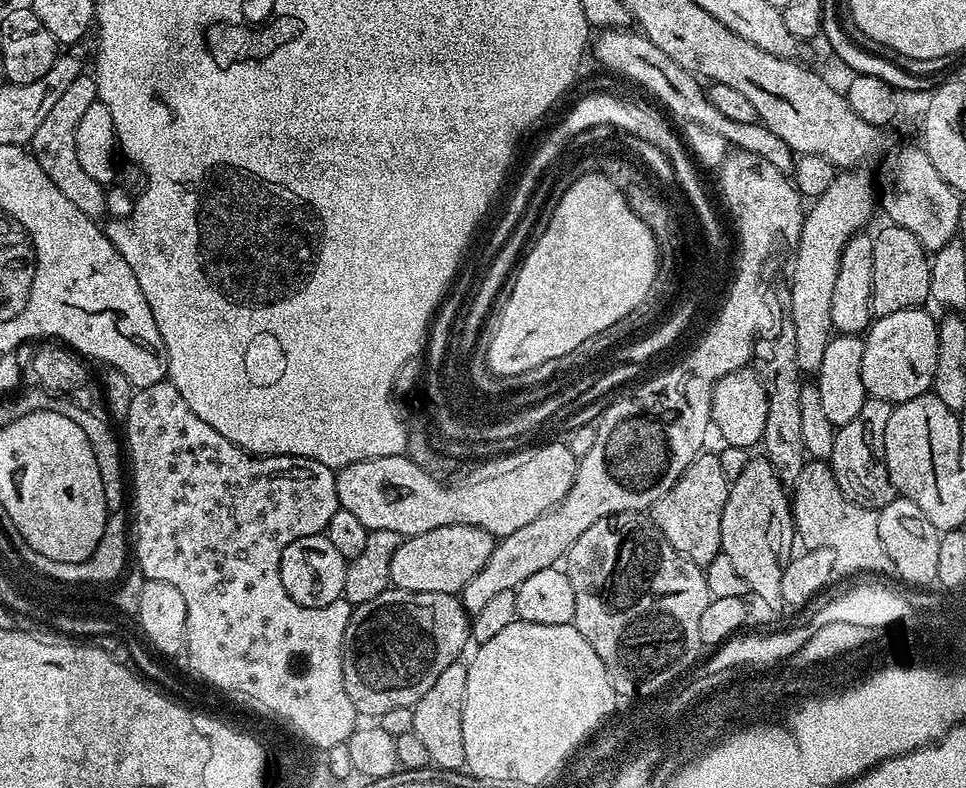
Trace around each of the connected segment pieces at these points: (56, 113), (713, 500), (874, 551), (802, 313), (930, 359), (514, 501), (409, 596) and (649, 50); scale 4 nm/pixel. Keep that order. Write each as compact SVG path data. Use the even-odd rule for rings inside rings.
M91 75L74 78L74 82L70 82L68 89L59 96L58 103L49 110L46 118L42 118L30 145L32 157L36 159L38 166L42 166L46 178L50 178L50 182L54 182L58 190L62 190L64 197L74 202L80 216L89 216L94 221L99 221L106 213L106 188L83 172L74 150L74 134L78 131L82 113L97 103L97 100L96 81Z
M705 450L690 462L682 478L678 478L678 482L674 482L674 486L670 486L670 490L666 490L666 494L662 494L650 509L650 519L666 542L690 562L707 566L722 551L722 510L726 506L729 483L726 474L722 474L719 455Z
M809 459L794 486L790 503L795 535L805 549L828 548L834 554L836 572L892 572L890 554L878 538L878 518L871 508L856 504L838 486L831 463Z
M844 170L811 204L800 239L794 245L796 261L792 264L792 285L788 288L786 308L786 315L794 322L794 350L798 350L798 366L804 374L815 374L819 370L826 346L832 341L834 329L830 318L830 298L834 298L838 262L849 240L865 227L864 223L872 216L872 184L860 170Z
M927 307L897 310L894 314L886 314L873 319L864 336L864 353L862 354L862 382L868 396L877 396L895 406L910 398L918 398L929 391L934 378L934 366L938 363L938 330L937 317L927 312Z
M567 443L560 444L540 444L537 448L524 448L521 452L512 452L500 454L500 464L495 464L487 475L481 476L478 482L470 482L464 484L462 490L450 490L441 483L435 483L430 474L412 462L407 455L402 456L383 456L382 458L366 458L365 460L356 461L350 466L339 469L336 472L336 493L338 494L338 502L341 508L350 510L350 514L354 514L354 518L358 518L358 522L362 522L362 526L366 526L369 530L394 530L402 538L417 536L418 534L426 534L426 530L438 530L439 526L450 526L448 520L468 520L466 526L478 526L482 530L486 530L494 538L503 538L514 534L514 530L522 530L522 526L526 526L526 522L534 522L534 518L538 518L543 512L549 512L557 504L563 501L564 496L570 490L570 486L576 477L576 465L578 458L574 454L570 454Z
M390 586L378 598L370 598L370 602L362 602L355 605L350 614L350 622L346 626L344 635L344 649L342 650L342 678L346 682L346 694L350 694L350 702L354 702L357 713L364 718L379 718L386 714L386 710L398 710L399 708L411 708L416 705L418 698L434 686L434 681L438 679L438 674L446 670L446 666L457 663L464 652L464 647L470 644L470 614L465 610L459 595L455 592L411 592L402 590L395 586Z
M627 27L605 28L595 33L590 44L590 52L596 55L596 60L608 72L613 72L616 76L625 76L632 84L637 84L640 88L645 88L649 92L651 99L657 105L663 106L673 117L680 119L680 122L697 124L710 130L713 134L718 134L733 149L758 154L758 158L766 158L770 166L778 166L778 170L785 174L791 173L794 168L794 153L792 149L774 134L765 124L759 122L733 122L726 118L708 97L705 85L701 83L692 73L687 72L674 58L662 54L654 42L639 30L627 32Z

